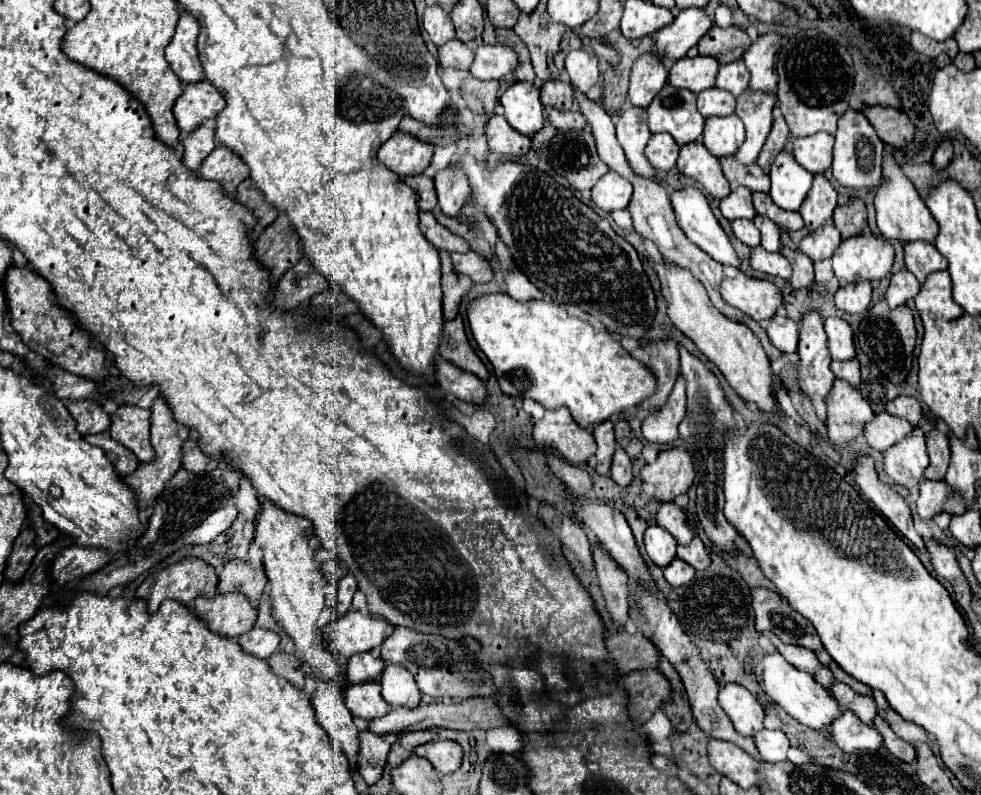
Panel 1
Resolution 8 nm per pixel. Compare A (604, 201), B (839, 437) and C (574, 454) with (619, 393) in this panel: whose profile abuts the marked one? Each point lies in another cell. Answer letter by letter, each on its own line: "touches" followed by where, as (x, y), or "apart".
A: apart
B: apart
C: touches (571, 417)

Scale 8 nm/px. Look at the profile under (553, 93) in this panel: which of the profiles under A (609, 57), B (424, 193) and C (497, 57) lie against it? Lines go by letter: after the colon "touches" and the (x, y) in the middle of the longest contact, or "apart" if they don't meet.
A: apart
B: apart
C: apart

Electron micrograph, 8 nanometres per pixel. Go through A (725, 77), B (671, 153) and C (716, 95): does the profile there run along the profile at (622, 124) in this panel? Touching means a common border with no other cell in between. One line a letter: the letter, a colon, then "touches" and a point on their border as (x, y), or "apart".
A: apart
B: touches (645, 154)
C: apart

